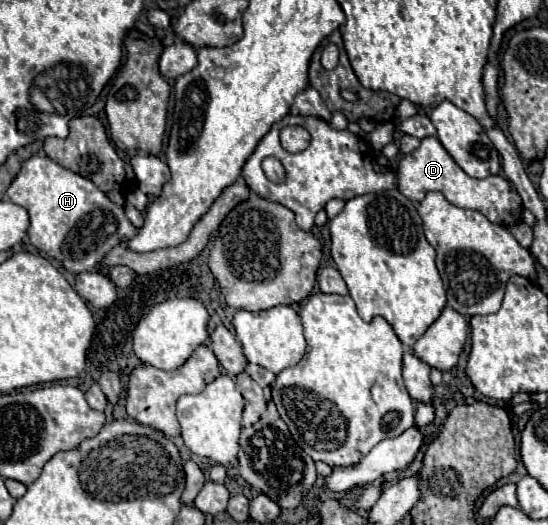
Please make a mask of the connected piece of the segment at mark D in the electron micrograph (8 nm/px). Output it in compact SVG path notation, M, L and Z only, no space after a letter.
M436 137L422 139L416 151L402 157L398 165L398 189L402 195L406 195L412 201L422 201L426 193L438 191L452 205L464 207L464 209L476 209L484 213L492 223L498 223L504 227L522 223L522 209L524 209L522 199L518 197L518 191L510 185L510 181L506 181L506 177L502 175L492 175L486 179L474 179L466 175Z

